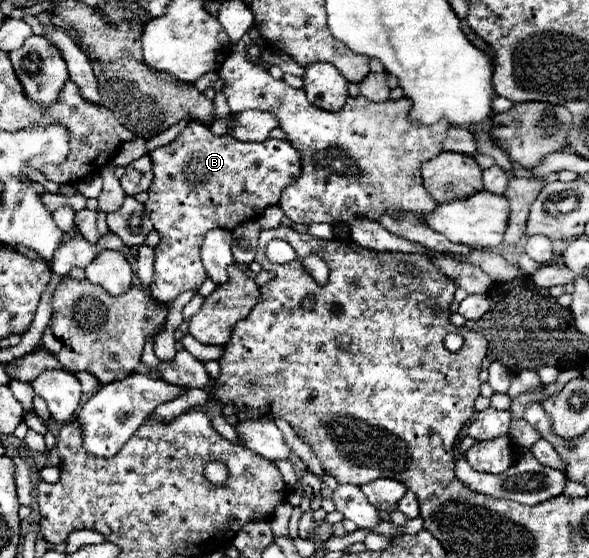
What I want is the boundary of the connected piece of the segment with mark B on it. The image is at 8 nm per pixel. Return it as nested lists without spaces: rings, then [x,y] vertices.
[[[188,122],[170,144],[152,150],[150,158],[154,166],[154,180],[148,188],[148,202],[144,204],[144,210],[160,236],[160,244],[156,246],[154,256],[154,284],[150,292],[156,300],[162,302],[176,300],[182,292],[198,288],[208,278],[200,260],[200,244],[208,230],[234,230],[238,224],[258,218],[268,206],[278,204],[280,192],[294,184],[302,174],[300,154],[292,148],[290,142],[272,138],[264,142],[240,142],[230,134],[214,136],[210,128],[200,122]]]

